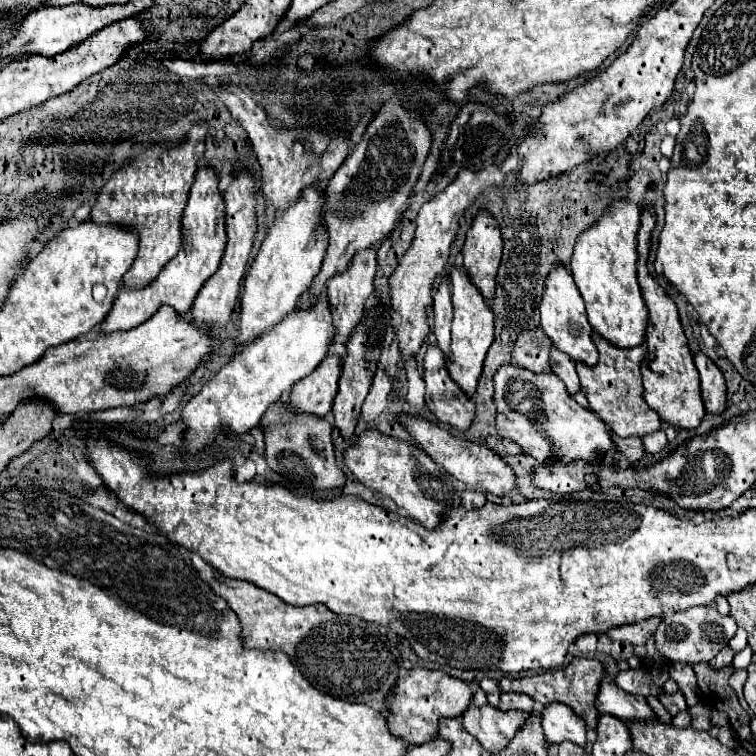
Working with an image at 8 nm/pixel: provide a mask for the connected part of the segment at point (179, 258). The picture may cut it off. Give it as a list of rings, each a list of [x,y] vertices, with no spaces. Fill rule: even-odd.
[[[199,168],[195,174],[195,182],[189,192],[189,202],[183,212],[183,244],[179,254],[169,260],[159,276],[143,290],[121,290],[115,298],[115,304],[111,312],[101,322],[101,332],[125,332],[131,328],[137,328],[139,324],[147,322],[163,304],[169,304],[175,308],[179,316],[187,316],[197,292],[201,290],[203,282],[215,274],[219,268],[219,260],[225,250],[225,202],[219,194],[219,178],[211,168]]]

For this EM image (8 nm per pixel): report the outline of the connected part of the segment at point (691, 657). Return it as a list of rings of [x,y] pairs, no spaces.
[[[695,606],[685,612],[673,612],[663,616],[661,624],[657,626],[653,638],[655,646],[661,652],[663,658],[671,662],[681,664],[697,664],[697,662],[709,662],[721,648],[727,646],[727,642],[735,636],[737,624],[731,616],[721,616],[717,608],[703,608]]]

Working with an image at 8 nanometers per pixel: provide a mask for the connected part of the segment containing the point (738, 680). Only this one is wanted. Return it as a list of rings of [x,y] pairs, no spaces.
[[[735,670],[733,676],[731,676],[731,680],[729,680],[729,684],[737,692],[741,704],[745,704],[745,698],[743,698],[743,684],[745,684],[745,680],[747,680],[747,672],[745,670]]]

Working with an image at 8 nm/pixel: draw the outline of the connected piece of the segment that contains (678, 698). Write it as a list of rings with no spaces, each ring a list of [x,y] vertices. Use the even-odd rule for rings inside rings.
[[[675,692],[675,694],[663,694],[661,698],[659,698],[661,702],[663,702],[663,706],[667,708],[667,712],[671,714],[671,716],[677,716],[679,712],[683,712],[683,710],[687,710],[687,704],[685,704],[685,696],[681,694],[681,692]]]

